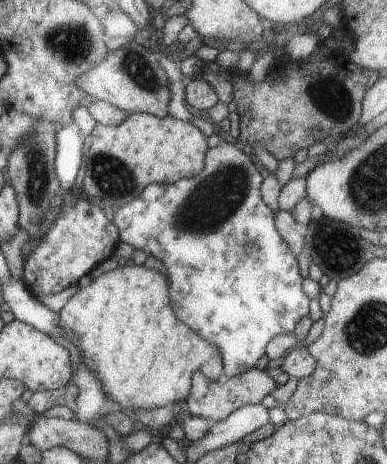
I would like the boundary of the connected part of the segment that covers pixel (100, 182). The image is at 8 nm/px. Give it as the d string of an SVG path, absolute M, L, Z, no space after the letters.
M132 112L117 126L96 123L87 139L86 152L82 153L83 162L77 190L84 190L82 193L87 198L100 200L103 206L115 210L136 198L151 182L172 184L181 178L193 177L200 173L204 166L206 148L206 138L198 128L194 128L190 122L170 116L159 118L147 113Z

